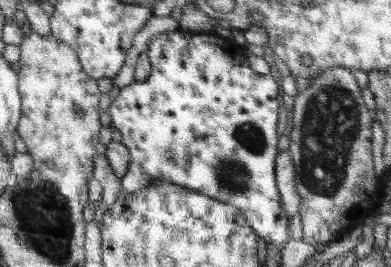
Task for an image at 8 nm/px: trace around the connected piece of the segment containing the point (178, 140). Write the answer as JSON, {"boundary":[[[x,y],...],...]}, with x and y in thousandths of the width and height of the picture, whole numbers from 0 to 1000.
{"boundary":[[[465,105],[407,127],[376,180],[386,277],[376,300],[343,300],[312,330],[279,397],[284,476],[309,494],[309,539],[332,562],[338,607],[309,667],[315,715],[345,719],[391,674],[460,689],[529,734],[598,768],[642,854],[662,873],[670,921],[693,906],[721,933],[739,891],[734,801],[708,689],[708,457],[714,457],[714,315],[691,277],[652,277],[632,240],[570,195],[560,131],[483,127]]]}

